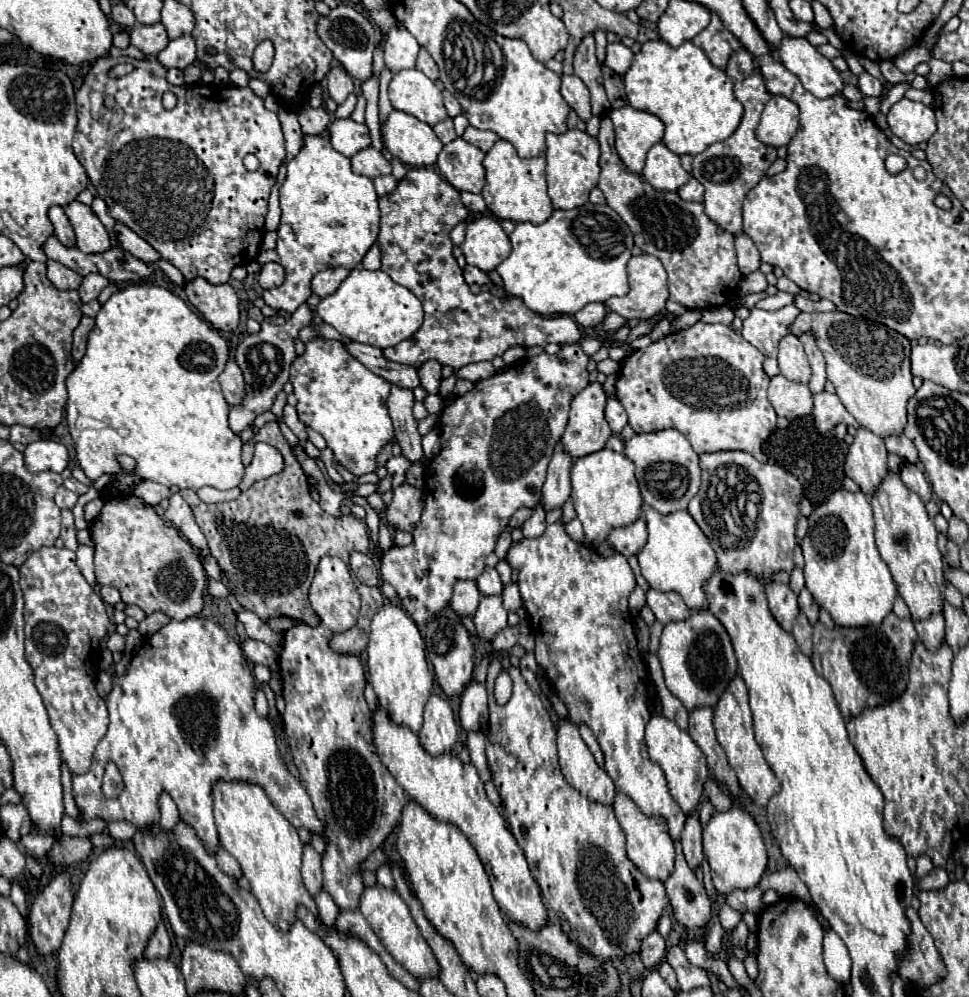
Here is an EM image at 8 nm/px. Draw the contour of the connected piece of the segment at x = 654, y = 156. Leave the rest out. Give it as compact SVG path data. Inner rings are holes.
M662 142L650 148L642 176L648 184L662 192L678 192L678 188L690 180L690 174L682 168L680 158Z

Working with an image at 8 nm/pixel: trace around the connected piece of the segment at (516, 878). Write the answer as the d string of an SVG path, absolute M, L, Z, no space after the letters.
M382 708L372 714L372 720L374 744L380 760L396 778L396 782L404 788L410 800L420 804L438 822L454 824L466 834L490 876L494 898L506 916L530 930L542 930L548 922L548 908L542 902L540 888L530 874L524 850L518 846L506 818L486 798L484 784L480 782L476 768L472 764L462 764L460 758L452 754L444 754L444 758L430 756L420 746L418 736L406 726L396 726Z

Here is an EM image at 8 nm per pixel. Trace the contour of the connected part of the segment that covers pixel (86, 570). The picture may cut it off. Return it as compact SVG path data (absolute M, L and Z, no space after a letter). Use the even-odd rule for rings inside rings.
M80 546L78 550L76 550L76 554L78 554L78 566L80 566L80 570L82 570L82 574L86 576L86 580L94 586L96 584L96 578L94 578L94 550L90 548L90 546Z

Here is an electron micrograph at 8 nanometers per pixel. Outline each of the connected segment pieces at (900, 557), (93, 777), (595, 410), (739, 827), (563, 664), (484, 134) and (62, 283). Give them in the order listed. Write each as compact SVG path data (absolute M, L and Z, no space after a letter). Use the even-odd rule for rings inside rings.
M888 472L884 482L872 496L874 520L876 520L876 544L882 560L888 564L890 574L898 586L898 594L906 602L912 620L924 620L942 612L944 590L944 564L936 546L936 526L930 520L924 502L912 490L908 490L900 476Z
M198 616L180 622L170 620L170 624L148 636L144 646L132 658L128 672L124 676L114 678L114 688L106 700L110 712L108 732L96 746L90 770L86 774L72 776L74 800L82 812L82 822L88 822L92 818L104 818L126 820L134 826L156 824L160 820L158 796L166 790L178 804L180 818L192 824L204 844L212 852L216 852L218 830L212 816L212 786L218 780L248 780L260 784L266 790L274 806L286 816L292 826L312 830L312 834L324 838L324 824L320 822L320 818L316 818L310 794L304 790L300 780L288 772L286 764L278 754L274 724L266 718L260 718L254 710L254 692L256 678L252 678L250 666L238 642L216 622ZM200 692L200 702L194 702L194 706L182 706L184 698L194 698ZM108 762L114 762L124 778L124 790L118 798L104 798L102 794L102 776L104 766Z
M598 382L588 384L574 396L568 426L560 438L562 450L574 460L602 450L612 436L612 430L604 418L606 400L608 396Z
M732 806L726 812L716 812L710 818L706 830L702 832L702 844L704 844L704 856L710 862L714 888L720 894L726 896L738 888L748 890L760 882L768 864L768 852L756 820L744 808Z
M562 522L548 524L546 532L540 538L534 538L530 546L532 548L526 552L524 538L512 542L506 562L518 570L518 588L530 614L530 626L536 640L536 662L546 670L558 696L562 696L570 720L574 724L586 724L594 732L604 754L604 768L614 780L616 790L630 796L646 816L664 816L670 836L676 840L684 828L686 816L668 794L664 772L648 758L644 744L644 728L652 718L652 712L648 702L648 672L644 658L638 652L632 616L628 612L628 596L636 586L632 568L622 554L604 558L584 544L574 542L564 532Z
M468 126L462 134L462 138L474 146L478 146L482 152L488 152L492 148L492 144L498 140L498 136L490 130L478 130L474 126Z
M48 260L46 262L46 268L48 268L48 280L56 288L60 288L60 290L78 290L80 288L82 276L76 274L74 270L66 268L64 264L60 264L56 260Z

